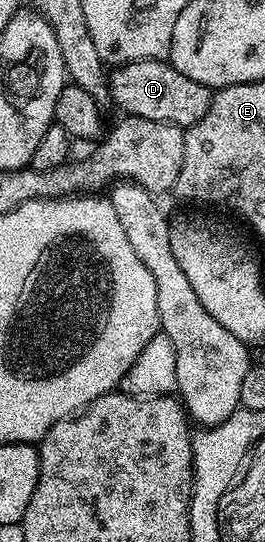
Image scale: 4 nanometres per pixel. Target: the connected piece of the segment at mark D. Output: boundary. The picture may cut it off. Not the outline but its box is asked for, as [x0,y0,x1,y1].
[109,59,212,128]

